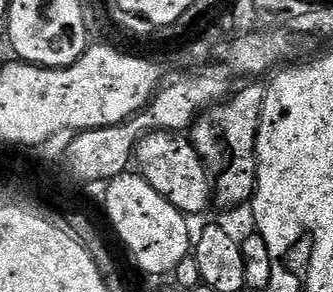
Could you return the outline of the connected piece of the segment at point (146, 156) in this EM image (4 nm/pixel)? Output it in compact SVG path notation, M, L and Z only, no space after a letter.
M174 131L148 132L135 147L133 164L145 182L149 182L149 186L153 186L153 190L157 190L165 202L173 202L173 206L177 206L184 216L194 218L198 212L212 207L213 177L186 135Z

